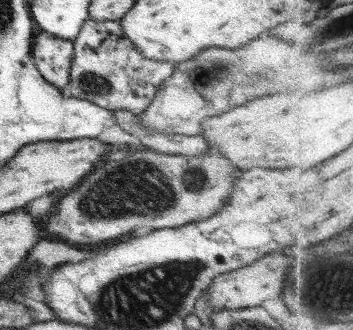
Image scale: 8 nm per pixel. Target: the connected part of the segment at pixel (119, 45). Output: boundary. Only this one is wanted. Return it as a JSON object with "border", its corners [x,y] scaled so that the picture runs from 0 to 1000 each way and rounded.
{"border":[[[252,58],[204,127],[210,170],[198,236],[176,285],[241,300],[314,336],[351,330],[391,352],[405,345],[493,212],[490,188],[414,176],[351,103],[340,61],[272,67]]]}

